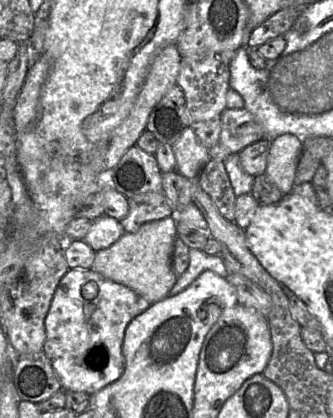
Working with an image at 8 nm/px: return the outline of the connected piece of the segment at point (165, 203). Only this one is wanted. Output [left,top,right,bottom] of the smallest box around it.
[120,192,173,233]

